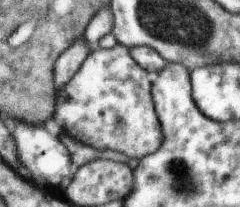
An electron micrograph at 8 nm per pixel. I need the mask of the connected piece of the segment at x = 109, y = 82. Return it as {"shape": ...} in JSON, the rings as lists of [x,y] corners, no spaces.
{"shape":[[[118,43],[109,50],[97,48],[87,54],[77,72],[71,76],[71,80],[63,85],[52,117],[63,132],[75,138],[77,142],[102,151],[117,151],[127,155],[129,159],[140,159],[153,154],[163,140],[151,99],[148,74],[133,61],[127,48]]]}

